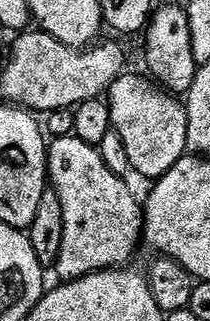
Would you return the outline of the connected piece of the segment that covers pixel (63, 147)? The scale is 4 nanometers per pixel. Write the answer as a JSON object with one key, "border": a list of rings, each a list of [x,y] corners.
{"border":[[[76,135],[71,137],[55,137],[48,142],[49,176],[51,187],[59,195],[59,203],[63,203],[63,251],[59,251],[59,259],[55,273],[61,276],[62,282],[78,281],[92,273],[102,273],[104,269],[119,269],[130,264],[129,261],[137,253],[137,244],[143,241],[145,219],[143,205],[135,194],[129,190],[129,181],[115,175],[107,163],[103,163],[100,148]]]}

